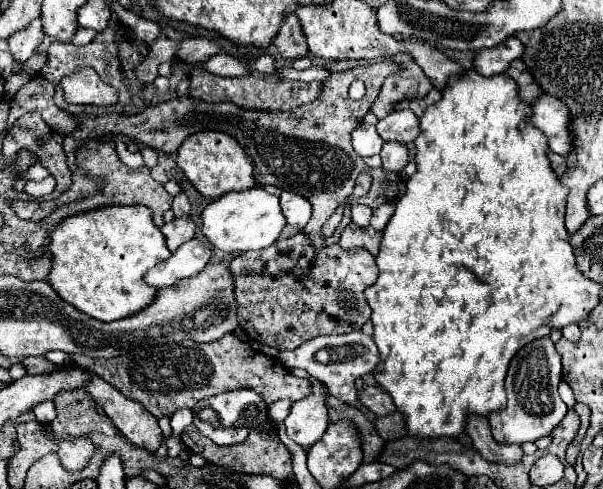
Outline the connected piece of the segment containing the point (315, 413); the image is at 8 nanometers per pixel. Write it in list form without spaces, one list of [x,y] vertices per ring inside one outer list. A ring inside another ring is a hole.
[[[290,369],[294,376],[300,378],[308,378],[312,392],[310,396],[302,398],[300,402],[294,402],[290,408],[290,414],[286,416],[284,424],[288,430],[288,436],[296,442],[302,444],[302,448],[310,448],[312,444],[316,444],[322,434],[326,432],[330,420],[328,420],[328,408],[326,408],[326,396],[330,392],[326,392],[326,388],[322,388],[322,384],[318,384],[318,380],[314,380],[312,376],[306,376],[303,369]]]

